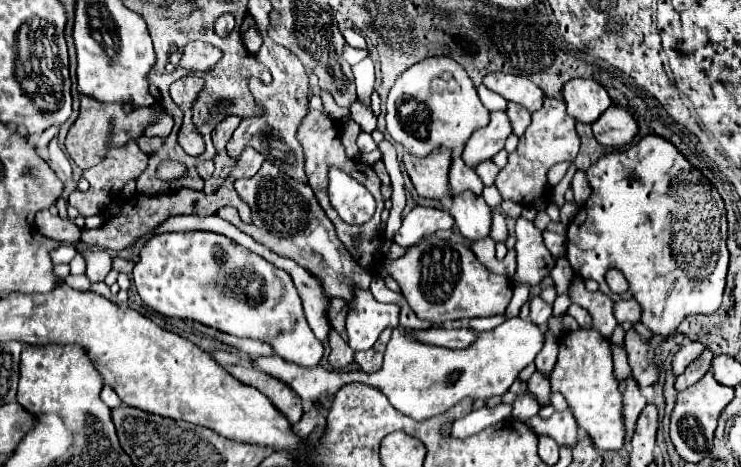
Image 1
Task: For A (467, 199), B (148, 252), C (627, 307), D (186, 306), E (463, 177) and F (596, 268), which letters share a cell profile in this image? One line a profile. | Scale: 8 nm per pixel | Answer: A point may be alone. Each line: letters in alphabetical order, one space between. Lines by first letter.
A
B D
C
E
F

